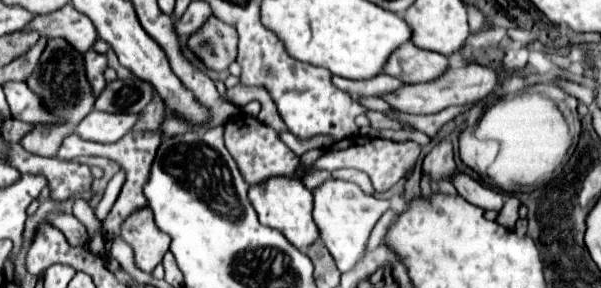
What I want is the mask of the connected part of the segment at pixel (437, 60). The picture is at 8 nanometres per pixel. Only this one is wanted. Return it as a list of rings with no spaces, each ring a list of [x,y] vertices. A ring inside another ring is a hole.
[[[411,42],[399,48],[399,52],[391,54],[385,72],[389,76],[403,80],[405,84],[421,84],[441,78],[447,72],[447,68],[449,68],[447,56],[431,50],[421,50]]]

